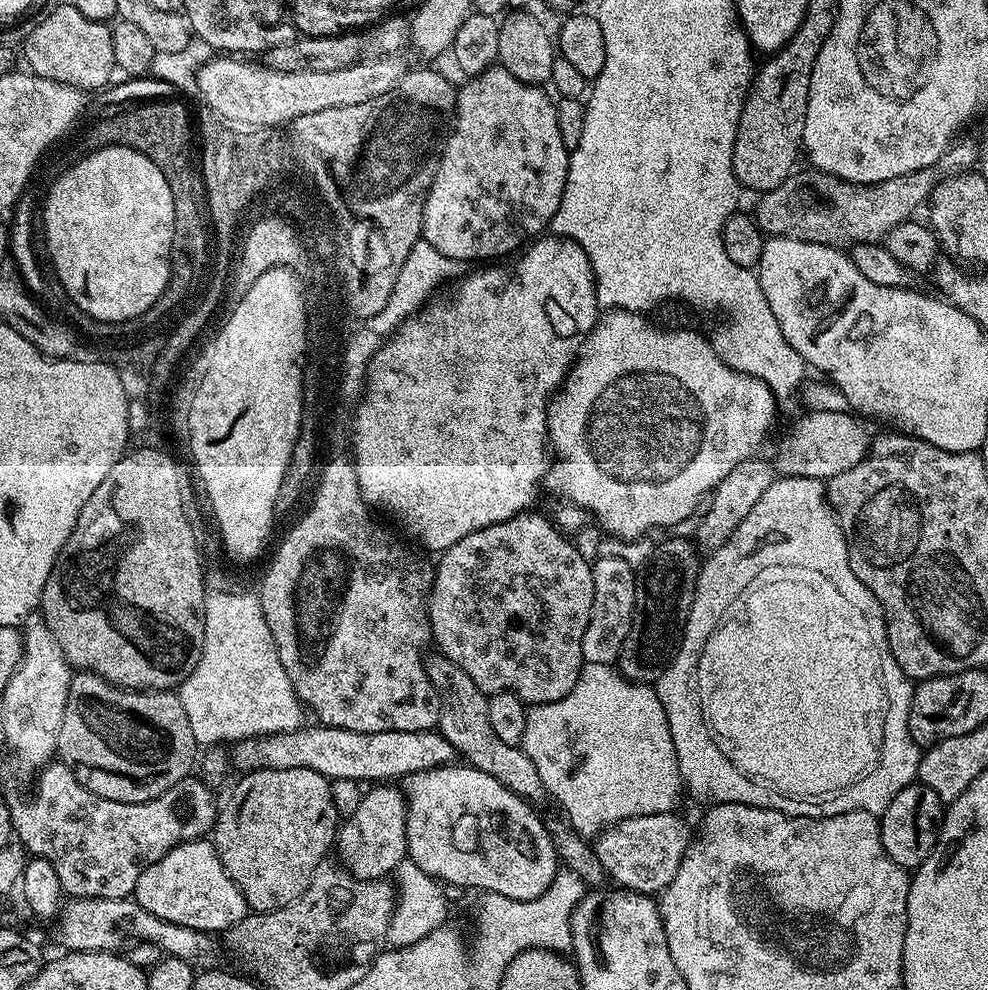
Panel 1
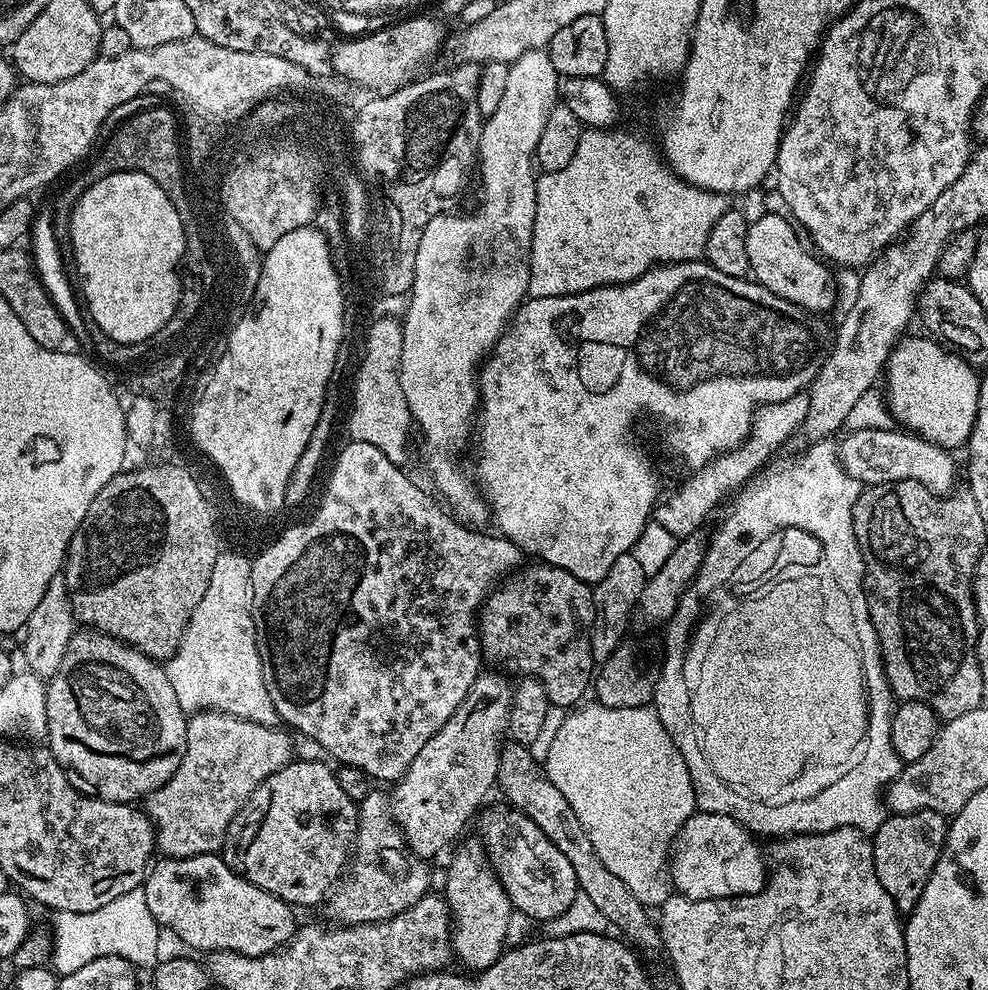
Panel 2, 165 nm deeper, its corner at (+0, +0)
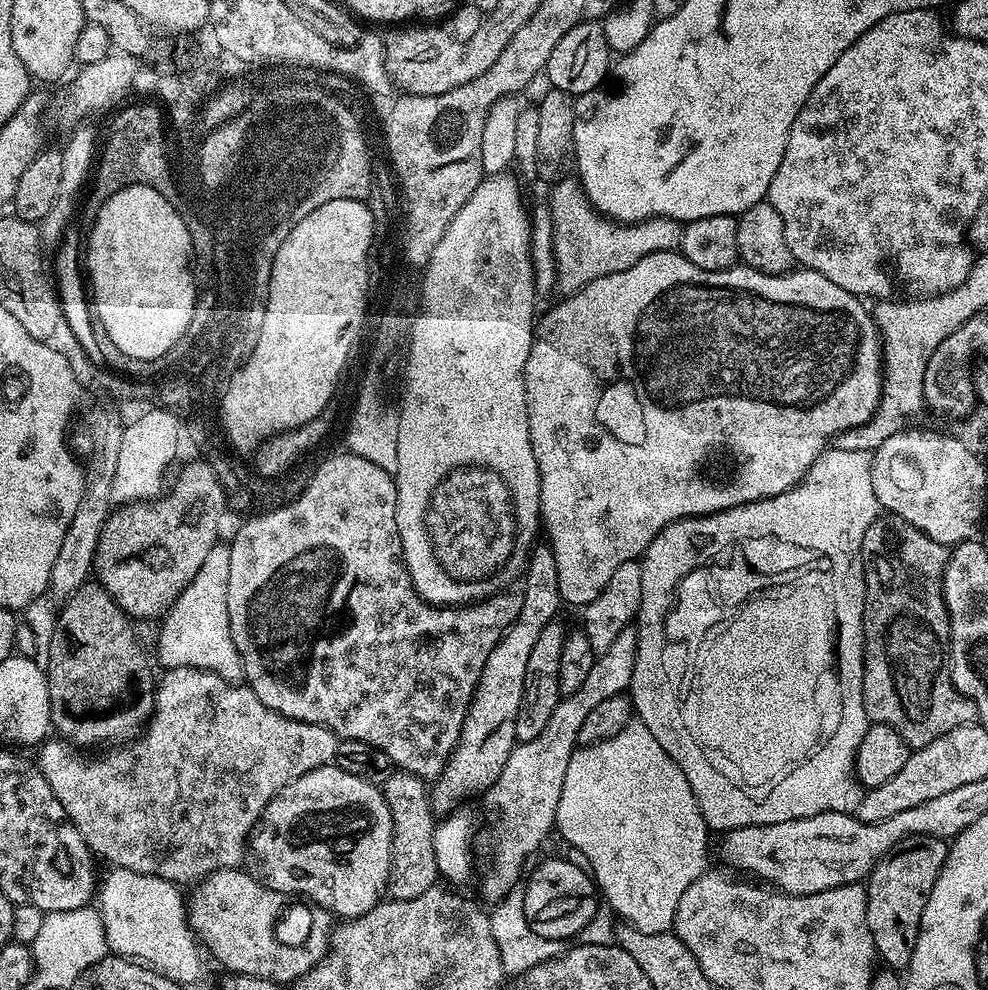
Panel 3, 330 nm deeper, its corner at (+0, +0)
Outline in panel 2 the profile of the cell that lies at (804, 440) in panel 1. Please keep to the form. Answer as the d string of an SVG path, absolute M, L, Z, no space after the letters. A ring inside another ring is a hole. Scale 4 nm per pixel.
M895 427L888 429L854 430L845 435L844 441L838 444L838 459L840 465L850 474L850 478L860 481L861 485L889 484L899 480L916 480L925 484L928 489L937 494L947 494L953 491L956 480L956 464L952 461L953 453L946 448L939 448L928 440L921 439L907 430L897 430Z

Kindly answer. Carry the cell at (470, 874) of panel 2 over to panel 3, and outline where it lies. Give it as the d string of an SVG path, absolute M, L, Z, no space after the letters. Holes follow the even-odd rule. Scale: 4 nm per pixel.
M629 626L614 638L614 643L610 650L599 653L596 660L590 666L590 674L574 694L560 699L558 706L554 706L554 714L550 714L550 722L546 722L546 727L542 729L542 734L538 738L530 738L530 742L525 744L517 743L512 749L510 758L506 758L506 766L502 766L502 774L493 782L491 788L487 789L488 804L497 812L496 821L488 828L488 869L484 872L484 877L480 880L480 892L489 900L489 905L499 904L505 896L511 894L525 875L524 863L528 860L528 855L552 834L556 822L556 811L558 810L558 798L562 798L562 782L566 782L566 766L570 766L570 758L576 751L578 745L578 730L582 730L582 721L590 715L590 710L594 710L606 698L614 698L629 691L634 674L634 658L636 657L636 629Z

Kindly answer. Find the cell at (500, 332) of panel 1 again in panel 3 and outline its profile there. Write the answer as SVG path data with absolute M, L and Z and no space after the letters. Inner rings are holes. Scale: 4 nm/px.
M673 250L650 254L646 258L642 258L642 262L634 262L634 266L630 266L630 270L622 270L618 274L606 274L602 278L594 278L594 282L582 286L582 290L571 293L567 298L564 298L561 304L554 305L545 316L543 313L535 325L530 354L526 358L524 385L526 386L530 446L534 446L534 458L538 462L538 470L540 471L540 518L543 531L548 531L546 542L554 550L554 558L558 566L558 590L561 601L565 605L577 604L577 606L594 602L594 598L598 598L598 594L602 594L606 582L610 582L614 570L618 570L618 566L622 566L622 562L630 562L643 557L653 538L663 528L670 526L676 520L685 520L691 516L709 516L734 506L753 504L755 500L769 500L778 494L790 491L808 473L812 463L824 453L825 448L833 443L840 432L850 431L854 427L866 424L878 408L880 395L883 393L884 354L880 343L880 332L876 328L876 323L872 321L871 311L866 307L866 304L864 308L864 304L865 301L861 297L842 290L842 286L834 286L834 282L830 282L830 278L826 278L809 268L797 267L795 270L782 273L780 276L767 276L766 273L747 266L727 268L725 272L711 272L694 266L694 262L681 256L679 251Z

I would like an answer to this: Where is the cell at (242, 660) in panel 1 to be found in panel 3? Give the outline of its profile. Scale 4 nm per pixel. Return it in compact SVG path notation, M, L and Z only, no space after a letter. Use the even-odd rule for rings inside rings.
M216 548L204 564L204 572L194 574L194 578L182 590L172 607L163 617L164 626L156 638L156 656L160 659L161 669L201 668L218 674L222 678L236 682L244 675L242 658L234 646L230 632L228 613L228 588L224 582L230 573L230 552Z

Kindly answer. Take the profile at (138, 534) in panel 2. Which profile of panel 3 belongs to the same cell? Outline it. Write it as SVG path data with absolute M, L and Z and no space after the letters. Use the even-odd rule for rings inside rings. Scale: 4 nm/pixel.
M196 465L184 472L184 481L168 500L160 504L145 505L133 502L121 504L108 514L108 521L100 527L100 537L96 547L94 576L100 587L105 588L120 609L129 618L152 620L163 617L172 603L186 590L194 578L195 570L203 560L212 543L215 532L216 512L219 511L220 490L212 479L212 473Z

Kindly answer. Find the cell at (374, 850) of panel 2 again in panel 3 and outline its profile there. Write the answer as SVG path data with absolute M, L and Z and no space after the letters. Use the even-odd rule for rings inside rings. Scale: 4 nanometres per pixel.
M393 770L382 786L386 806L392 815L392 878L387 895L393 900L418 898L437 883L434 836L438 820L432 811L430 788L414 774Z

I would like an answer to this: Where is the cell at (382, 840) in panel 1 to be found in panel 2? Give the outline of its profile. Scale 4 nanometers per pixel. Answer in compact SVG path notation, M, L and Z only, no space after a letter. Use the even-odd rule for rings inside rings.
M484 670L477 676L474 686L470 686L468 697L454 710L452 717L418 750L418 758L410 762L406 774L391 785L390 811L392 821L400 827L404 833L404 842L408 849L421 860L431 861L431 856L436 856L447 844L455 845L460 831L467 824L468 819L475 814L480 803L488 796L491 788L497 787L498 766L500 765L500 749L502 739L508 731L508 719L510 718L510 702L512 701L513 681L508 681L507 675L499 676L499 671Z

